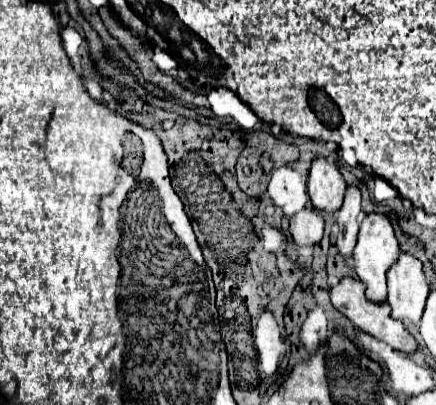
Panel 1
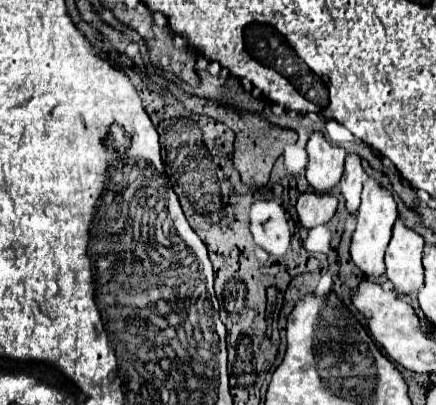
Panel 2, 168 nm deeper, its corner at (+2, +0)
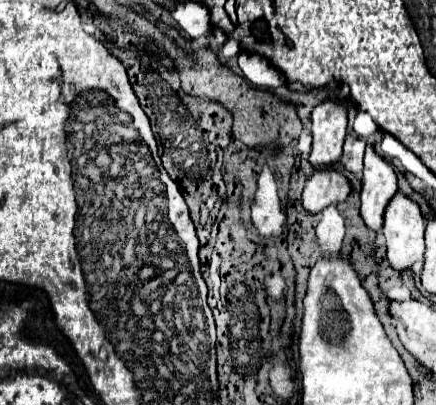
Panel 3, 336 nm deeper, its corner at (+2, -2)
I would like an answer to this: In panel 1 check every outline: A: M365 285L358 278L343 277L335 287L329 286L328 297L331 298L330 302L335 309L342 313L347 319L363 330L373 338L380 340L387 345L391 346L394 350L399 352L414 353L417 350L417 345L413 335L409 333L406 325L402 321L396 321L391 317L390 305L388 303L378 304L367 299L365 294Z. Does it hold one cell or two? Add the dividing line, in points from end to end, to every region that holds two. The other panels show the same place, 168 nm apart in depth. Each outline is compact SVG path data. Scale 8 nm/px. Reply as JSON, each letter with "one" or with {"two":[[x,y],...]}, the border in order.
{"A":"one"}

